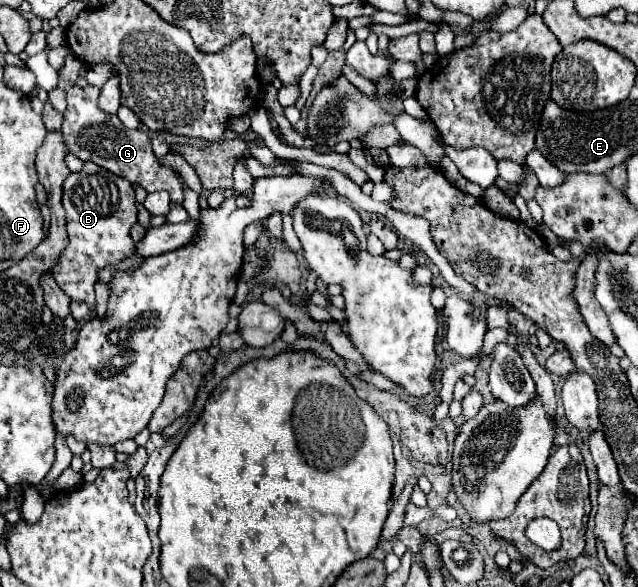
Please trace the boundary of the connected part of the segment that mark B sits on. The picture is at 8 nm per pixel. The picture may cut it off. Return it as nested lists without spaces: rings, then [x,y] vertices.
[[[85,161],[83,169],[79,173],[71,173],[63,183],[63,207],[67,211],[69,245],[53,267],[53,275],[67,297],[85,301],[93,311],[93,285],[97,281],[97,269],[115,265],[133,253],[135,243],[129,229],[137,221],[135,191],[127,179],[113,175],[93,161]]]

